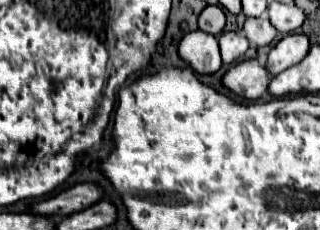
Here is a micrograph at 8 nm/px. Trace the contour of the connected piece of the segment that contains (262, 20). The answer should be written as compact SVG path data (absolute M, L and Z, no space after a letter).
M265 16L259 18L247 18L245 26L243 26L245 38L253 44L253 46L267 46L273 42L275 38L275 28L271 26L271 22L267 22Z

